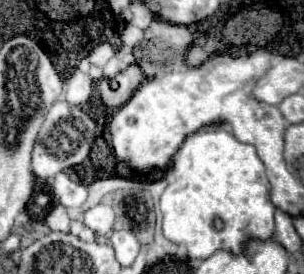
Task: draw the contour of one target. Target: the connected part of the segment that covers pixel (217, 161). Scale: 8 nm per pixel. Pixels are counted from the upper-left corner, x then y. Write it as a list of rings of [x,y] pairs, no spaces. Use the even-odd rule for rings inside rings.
[[[218,124],[204,126],[190,134],[172,158],[174,180],[166,186],[160,198],[160,210],[164,216],[164,236],[176,244],[188,248],[190,258],[208,258],[216,250],[224,248],[230,252],[240,252],[242,242],[248,236],[270,238],[274,234],[274,204],[270,202],[270,184],[264,176],[264,164],[256,156],[256,148],[238,142],[228,130]]]

